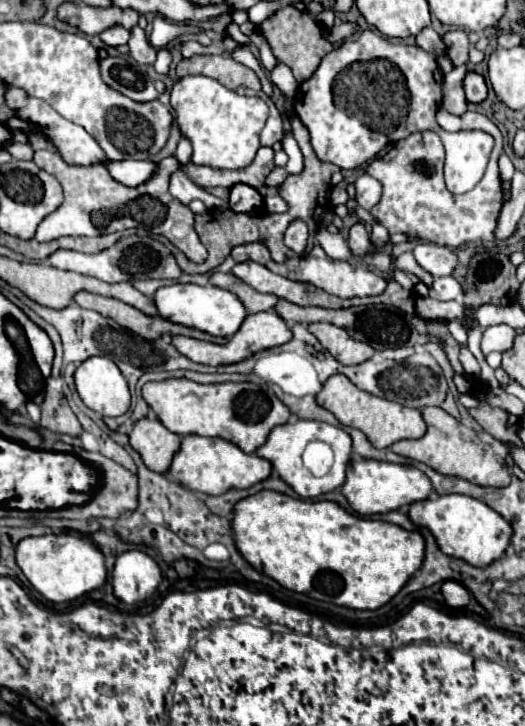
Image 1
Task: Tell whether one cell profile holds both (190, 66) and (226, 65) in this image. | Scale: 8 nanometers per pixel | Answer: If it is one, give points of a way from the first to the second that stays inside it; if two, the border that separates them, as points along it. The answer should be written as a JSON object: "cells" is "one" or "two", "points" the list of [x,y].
{"cells":"one","points":[[199,63]]}

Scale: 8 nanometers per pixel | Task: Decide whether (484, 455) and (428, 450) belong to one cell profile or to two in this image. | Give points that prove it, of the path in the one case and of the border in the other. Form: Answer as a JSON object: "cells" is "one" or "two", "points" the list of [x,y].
{"cells":"one","points":[[456,457]]}

